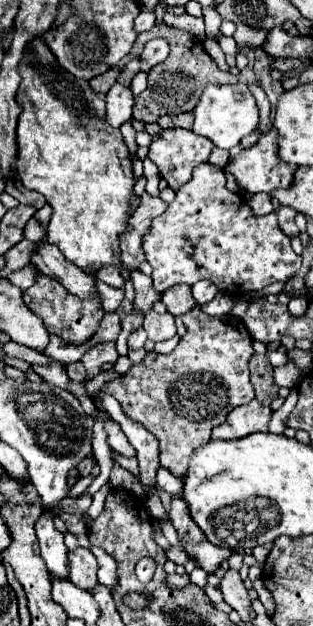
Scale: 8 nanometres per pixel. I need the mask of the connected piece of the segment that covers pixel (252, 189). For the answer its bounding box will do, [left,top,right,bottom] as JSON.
[227,129,297,193]

